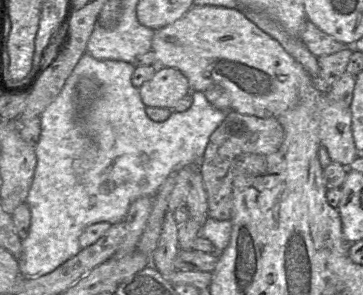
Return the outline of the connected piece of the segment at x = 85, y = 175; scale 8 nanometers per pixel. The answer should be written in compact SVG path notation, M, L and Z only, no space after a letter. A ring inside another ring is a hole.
M86 52L67 78L59 95L40 115L41 131L39 140L35 145L37 162L32 183L25 201L30 210L31 222L27 237L21 240L22 252L18 259L18 266L23 277L41 277L52 272L81 251L79 237L88 226L99 222L108 222L111 225L124 222L130 205L136 199L146 196L154 197L165 180L170 175L176 174L185 166L201 166L210 136L223 122L229 111L214 107L203 92L192 90L190 94L193 98L193 103L188 110L184 112L173 111L166 121L155 122L147 116L145 111L146 105L140 97L139 89L132 84L132 74L135 68L136 66L130 62L100 60Z

